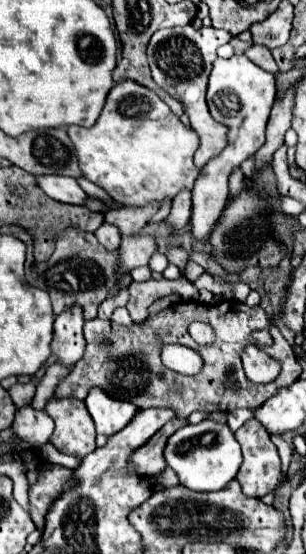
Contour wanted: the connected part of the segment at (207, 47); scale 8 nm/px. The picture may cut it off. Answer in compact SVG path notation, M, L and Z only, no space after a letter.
M185 25L185 27L155 31L147 47L153 81L161 89L165 89L171 97L183 103L185 113L189 115L191 127L197 131L201 139L201 145L195 153L195 165L199 169L207 165L211 157L217 157L217 153L227 147L227 127L215 123L215 119L209 115L209 109L205 103L205 91L207 91L207 77L211 73L211 65L217 59L217 47L229 41L231 41L231 33L227 31L219 31L215 27L203 27L201 31L195 31L191 25Z

